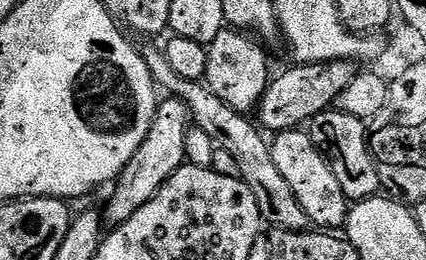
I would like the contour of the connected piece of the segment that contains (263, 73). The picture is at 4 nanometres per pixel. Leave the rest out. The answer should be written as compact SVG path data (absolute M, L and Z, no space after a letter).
M225 29L217 33L212 43L206 44L207 49L207 74L205 86L219 98L226 107L233 109L239 115L250 116L259 106L260 99L267 92L269 74L267 75L267 55L263 52L264 44L250 34L234 29Z

